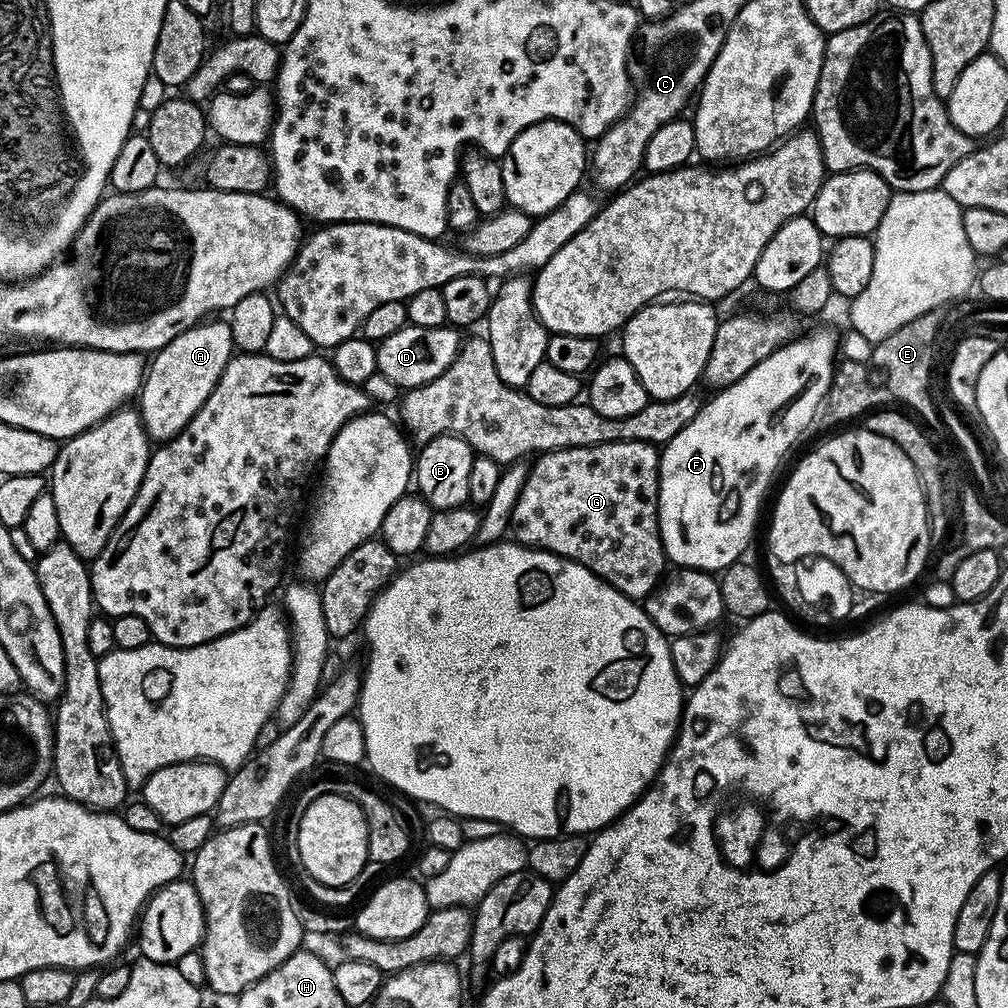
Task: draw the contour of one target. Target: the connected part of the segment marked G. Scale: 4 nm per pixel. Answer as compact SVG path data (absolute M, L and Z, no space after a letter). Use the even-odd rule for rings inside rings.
M610 442L589 448L559 448L553 452L537 455L531 461L528 477L522 486L522 494L518 494L518 502L512 515L511 535L515 543L524 544L528 548L541 548L544 552L552 552L555 556L564 556L568 560L586 566L595 575L600 576L610 586L614 586L624 596L637 602L643 601L661 583L665 575L664 543L660 537L660 519L658 518L658 490L660 489L660 452L657 445L646 442Z

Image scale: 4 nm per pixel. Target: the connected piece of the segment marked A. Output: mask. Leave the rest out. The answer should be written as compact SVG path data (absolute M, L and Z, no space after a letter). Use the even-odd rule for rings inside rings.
M212 318L186 329L151 357L138 393L138 411L140 421L153 441L167 442L175 438L190 418L198 414L214 386L218 386L222 370L226 370L234 355L231 323L220 319L224 318Z

